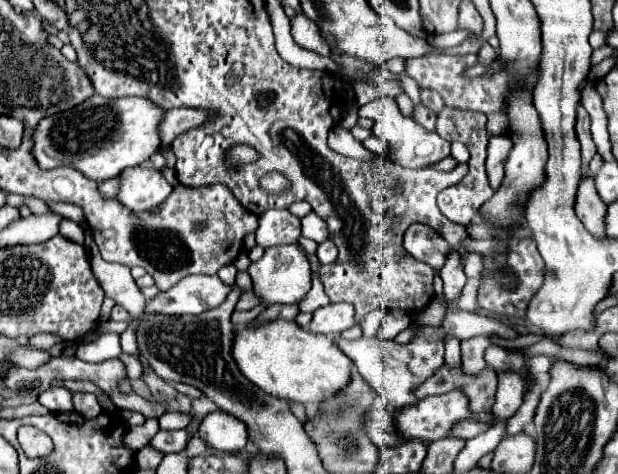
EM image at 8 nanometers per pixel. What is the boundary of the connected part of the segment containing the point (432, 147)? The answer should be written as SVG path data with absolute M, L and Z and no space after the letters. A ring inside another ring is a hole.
M379 97L359 109L359 117L371 117L375 125L375 135L389 145L389 157L393 163L407 167L407 169L425 169L429 165L435 165L437 161L449 157L449 141L441 139L437 133L423 131L411 117L403 117L397 109L395 99L391 97Z

